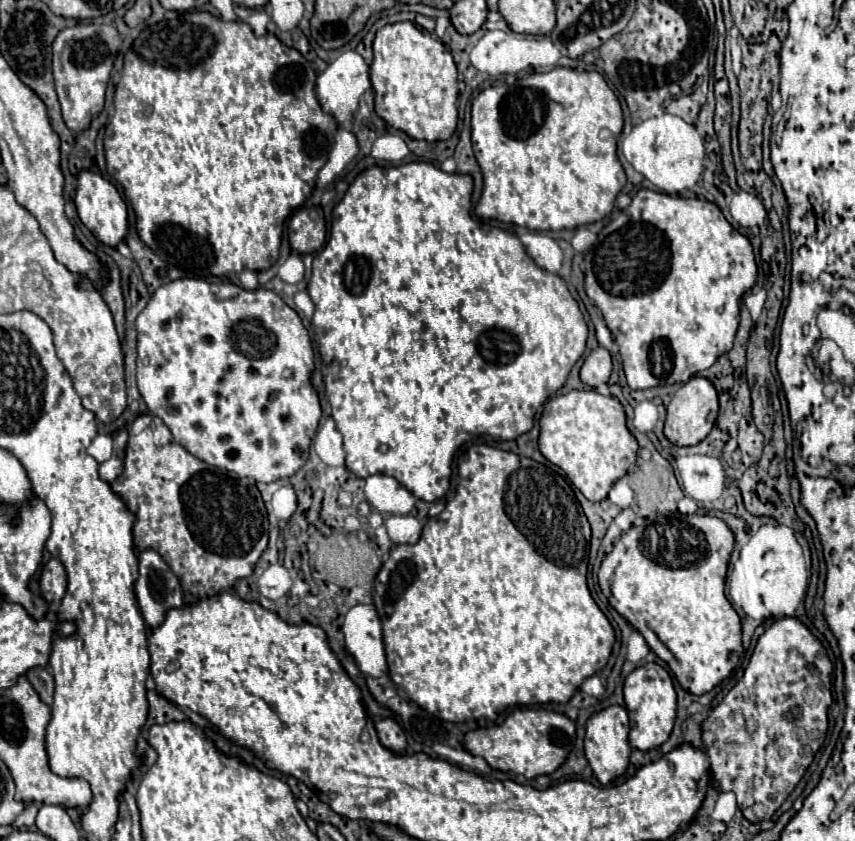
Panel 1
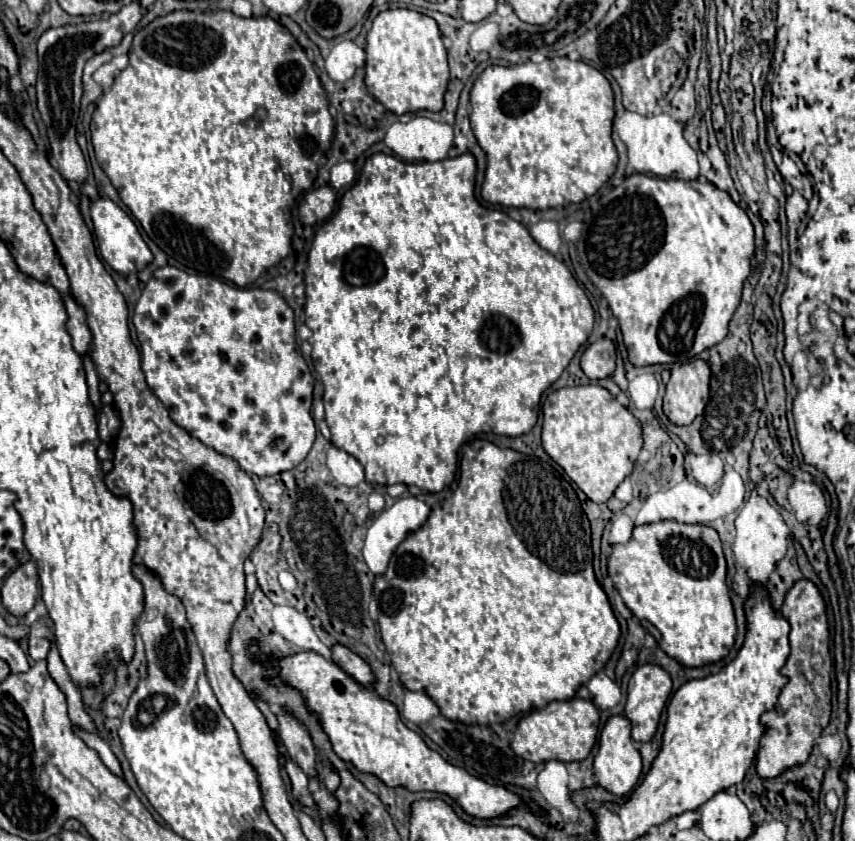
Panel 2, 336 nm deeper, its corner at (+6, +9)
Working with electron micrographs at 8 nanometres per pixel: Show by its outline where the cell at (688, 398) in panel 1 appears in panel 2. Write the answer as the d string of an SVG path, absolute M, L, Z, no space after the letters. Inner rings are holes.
M693 358L671 372L663 412L673 424L687 426L703 412L709 400L709 378L709 364L701 358Z

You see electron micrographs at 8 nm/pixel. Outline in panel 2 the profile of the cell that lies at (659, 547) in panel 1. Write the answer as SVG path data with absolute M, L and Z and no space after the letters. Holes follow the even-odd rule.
M661 520L635 526L627 544L615 544L607 572L625 606L651 624L661 650L683 666L703 666L729 656L737 625L725 584L725 556L717 530Z

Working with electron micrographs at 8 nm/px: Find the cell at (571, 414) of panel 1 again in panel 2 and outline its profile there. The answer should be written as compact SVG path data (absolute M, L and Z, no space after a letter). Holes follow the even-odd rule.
M603 386L561 388L543 402L543 448L567 476L593 500L607 502L615 488L633 472L643 448L639 420Z

